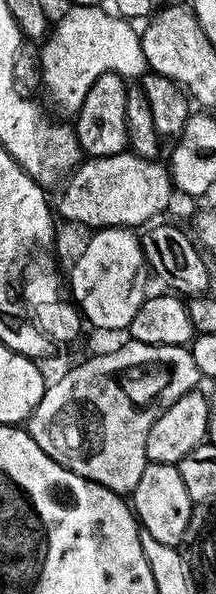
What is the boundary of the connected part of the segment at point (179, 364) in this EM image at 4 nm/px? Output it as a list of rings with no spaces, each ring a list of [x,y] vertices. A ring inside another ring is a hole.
[[[130,339],[123,347],[94,355],[76,364],[71,371],[64,372],[55,383],[53,380],[47,386],[44,397],[40,397],[40,405],[36,405],[26,420],[24,429],[32,441],[36,441],[48,457],[52,457],[52,461],[89,479],[91,483],[99,483],[109,491],[126,497],[136,489],[136,481],[140,481],[140,473],[144,473],[146,468],[146,442],[152,425],[162,416],[164,409],[168,409],[184,393],[195,390],[198,382],[200,376],[189,346],[148,345]]]

